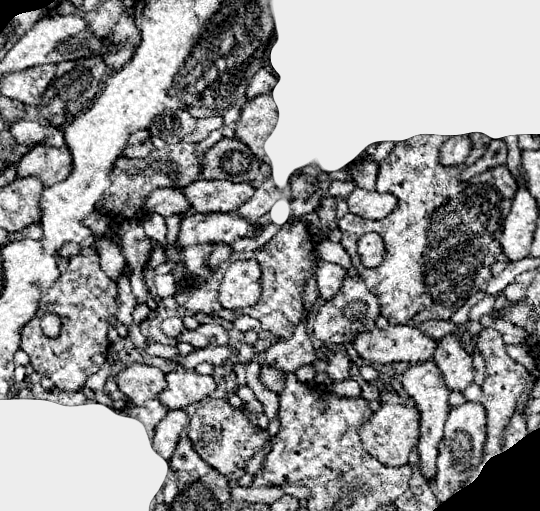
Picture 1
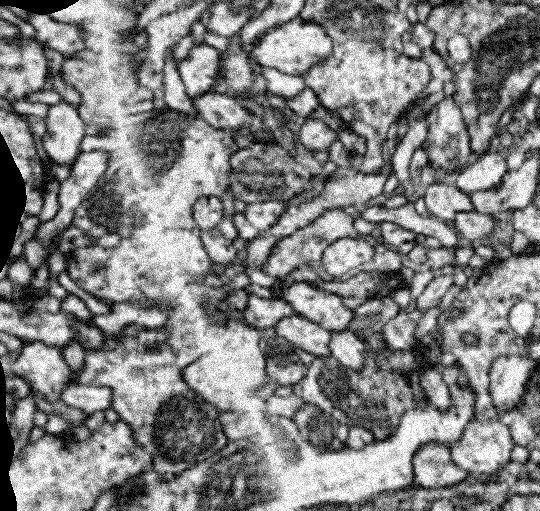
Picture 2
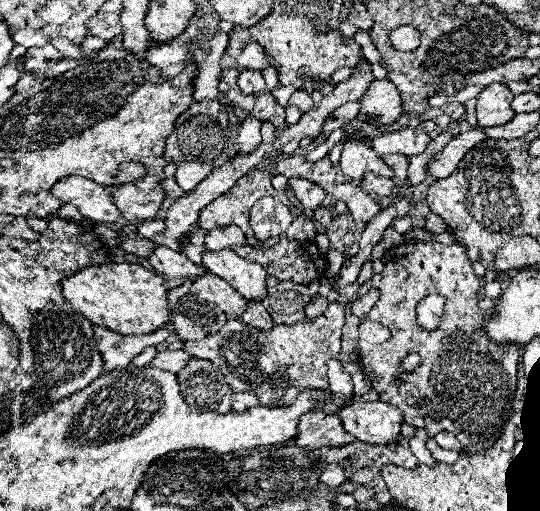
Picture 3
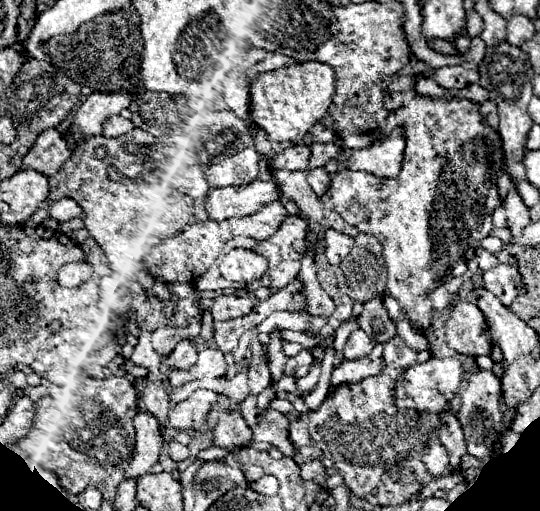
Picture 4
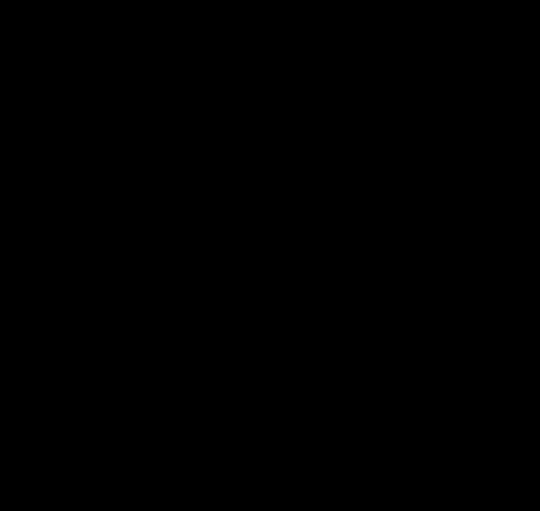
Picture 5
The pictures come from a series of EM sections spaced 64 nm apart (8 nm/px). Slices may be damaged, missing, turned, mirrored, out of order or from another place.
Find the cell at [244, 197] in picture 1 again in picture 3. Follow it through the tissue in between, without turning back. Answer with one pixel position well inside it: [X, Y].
[211, 288]

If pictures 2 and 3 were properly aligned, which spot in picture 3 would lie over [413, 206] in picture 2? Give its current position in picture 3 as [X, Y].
[326, 164]

